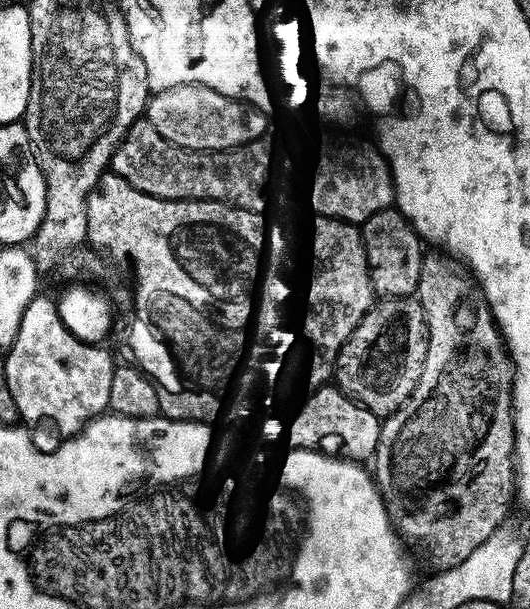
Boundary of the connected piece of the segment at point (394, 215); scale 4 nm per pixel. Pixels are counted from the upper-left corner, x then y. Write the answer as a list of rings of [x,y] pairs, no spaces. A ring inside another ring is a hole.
[[[397,208],[379,210],[361,224],[363,245],[367,247],[367,267],[371,286],[380,299],[406,298],[419,289],[424,243],[411,222]]]

